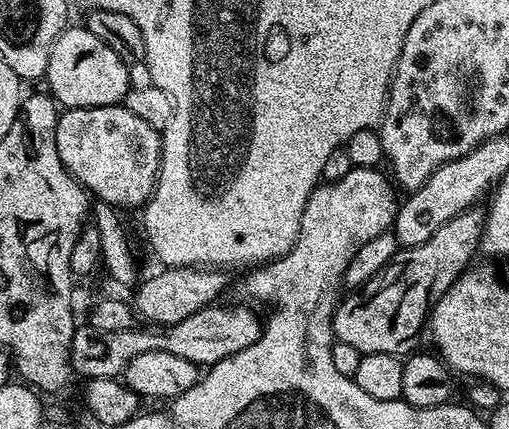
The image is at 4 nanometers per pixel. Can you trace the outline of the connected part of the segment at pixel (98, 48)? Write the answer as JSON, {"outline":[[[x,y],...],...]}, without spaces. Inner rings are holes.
{"outline":[[[69,26],[50,50],[47,91],[57,105],[64,108],[97,108],[123,101],[130,87],[129,65],[101,38],[95,37],[88,27]]]}

